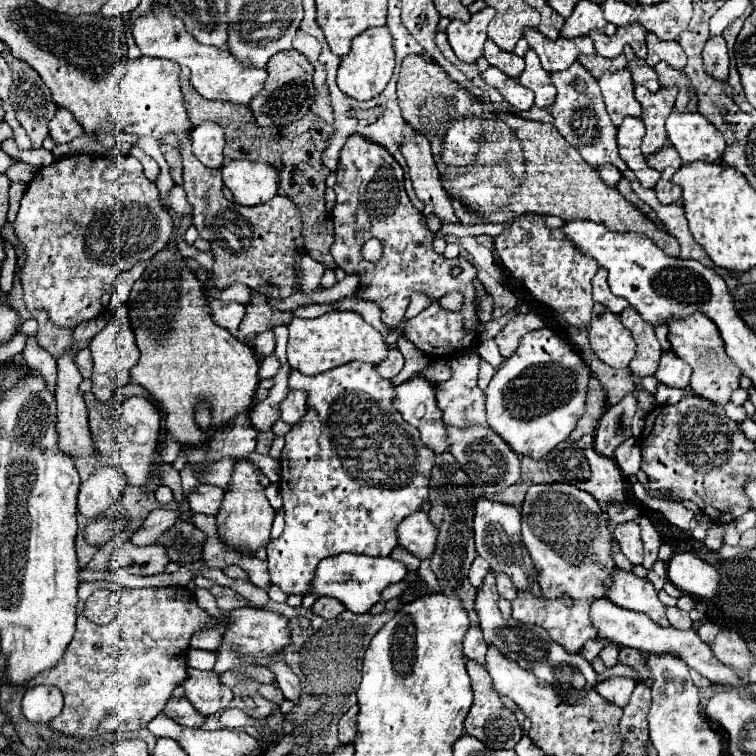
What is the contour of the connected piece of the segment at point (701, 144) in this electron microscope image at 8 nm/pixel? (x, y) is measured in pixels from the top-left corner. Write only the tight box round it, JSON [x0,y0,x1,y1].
[666,110,726,164]

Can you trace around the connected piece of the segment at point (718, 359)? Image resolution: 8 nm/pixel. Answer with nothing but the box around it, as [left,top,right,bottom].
[666,312,742,404]

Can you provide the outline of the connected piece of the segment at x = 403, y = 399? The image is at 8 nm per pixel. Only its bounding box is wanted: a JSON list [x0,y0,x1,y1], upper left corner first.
[394,378,450,454]

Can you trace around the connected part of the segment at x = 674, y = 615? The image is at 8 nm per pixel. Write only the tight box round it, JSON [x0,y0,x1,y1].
[666,606,694,630]

